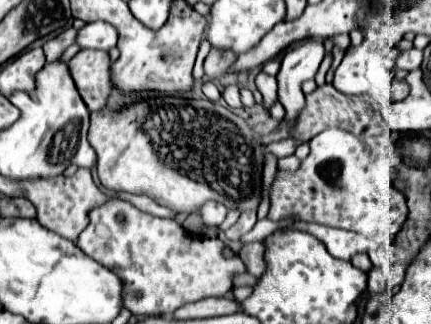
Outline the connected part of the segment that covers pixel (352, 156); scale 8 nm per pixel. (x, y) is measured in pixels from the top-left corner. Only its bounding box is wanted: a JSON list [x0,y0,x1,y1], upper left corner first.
[269,129,409,241]

